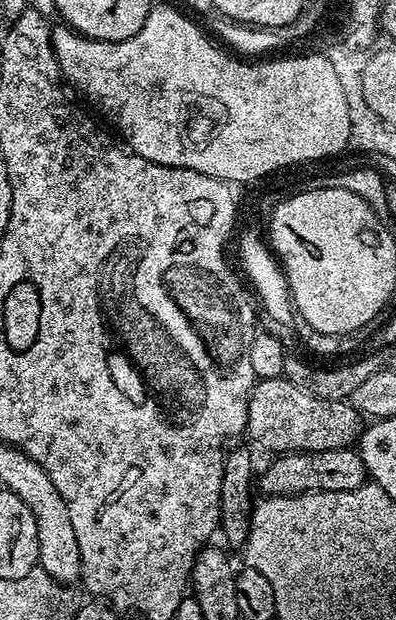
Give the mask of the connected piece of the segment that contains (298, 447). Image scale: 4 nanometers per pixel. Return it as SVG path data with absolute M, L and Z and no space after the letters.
M285 376L256 381L251 391L246 433L259 446L272 450L272 455L312 454L333 448L351 448L365 429L364 419L347 400L325 400L297 388Z

